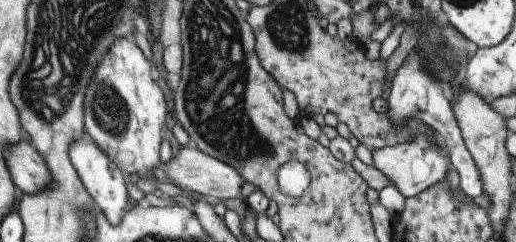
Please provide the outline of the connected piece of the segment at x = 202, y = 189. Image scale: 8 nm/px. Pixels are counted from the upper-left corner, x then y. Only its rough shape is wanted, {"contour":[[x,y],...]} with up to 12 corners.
{"contour":[[200,149],[161,164],[190,194],[242,199],[236,168]]}

